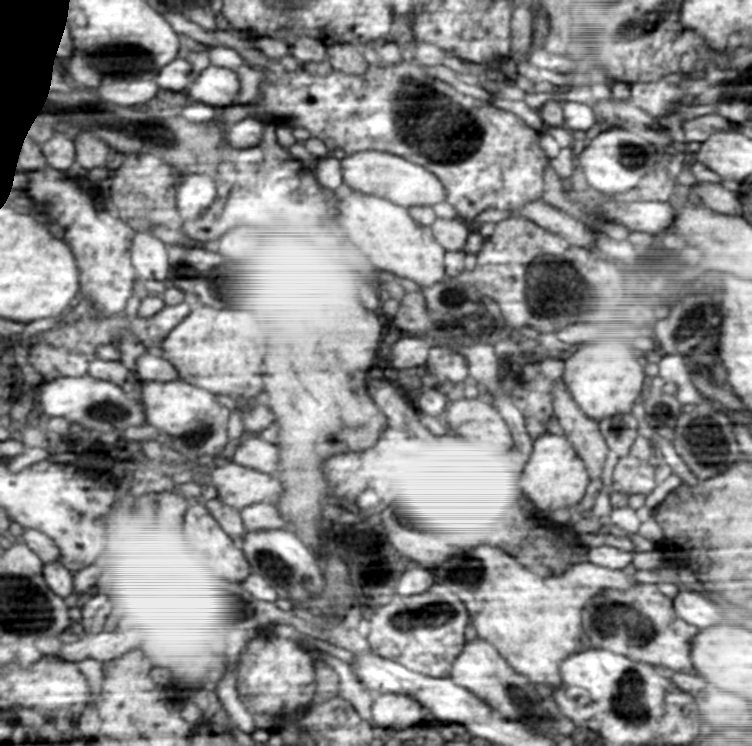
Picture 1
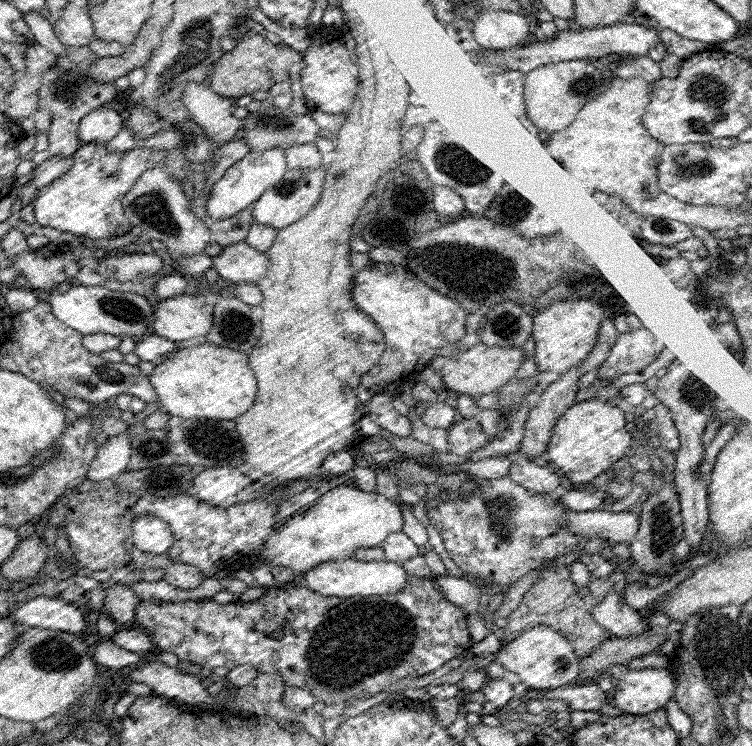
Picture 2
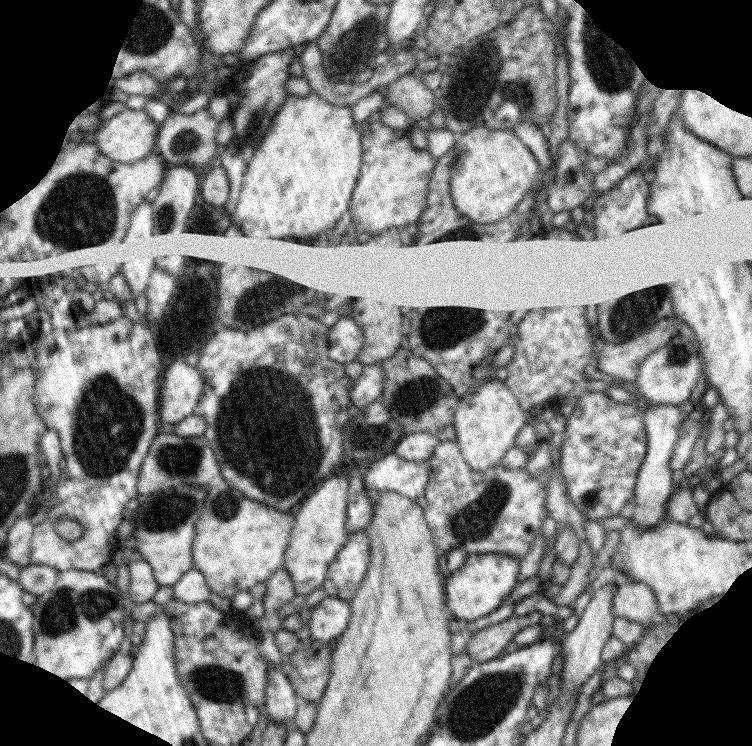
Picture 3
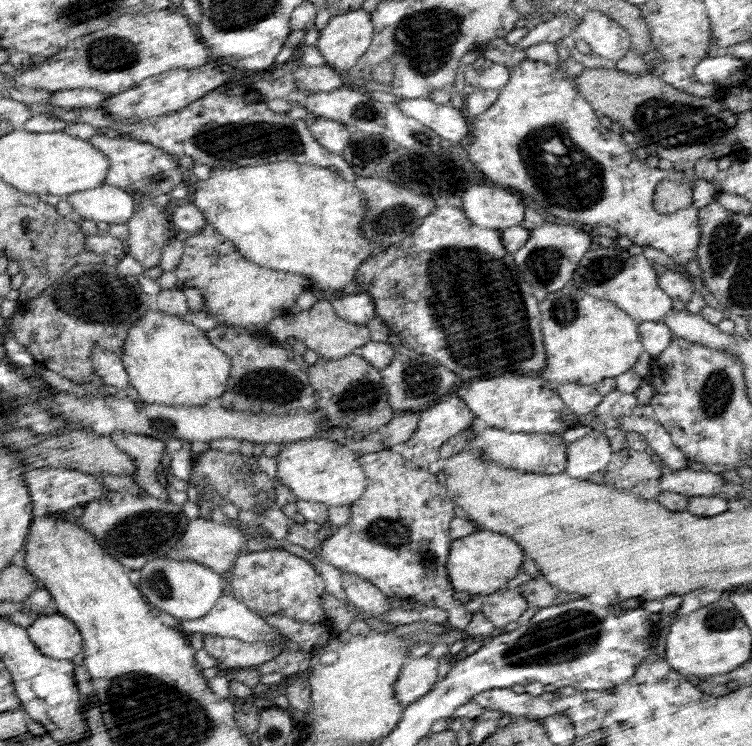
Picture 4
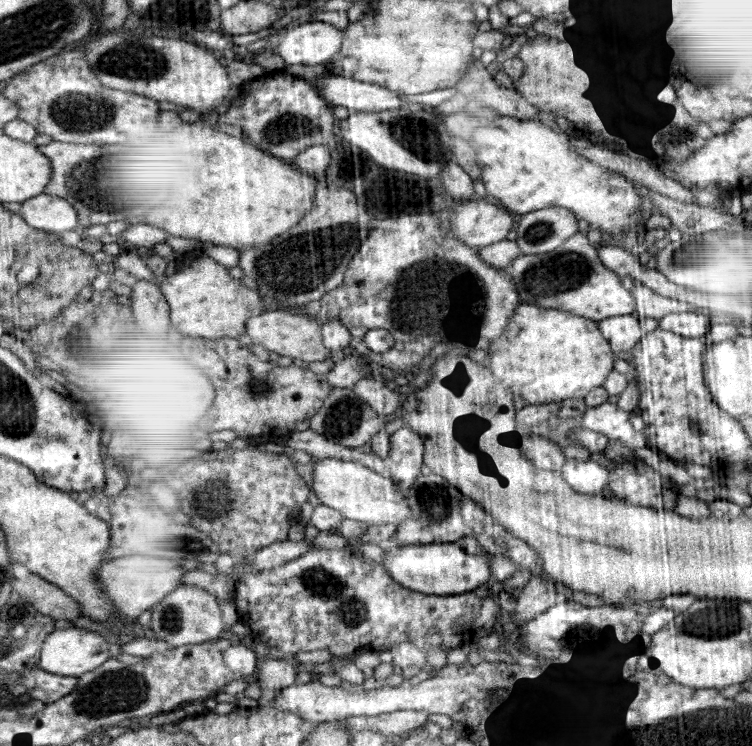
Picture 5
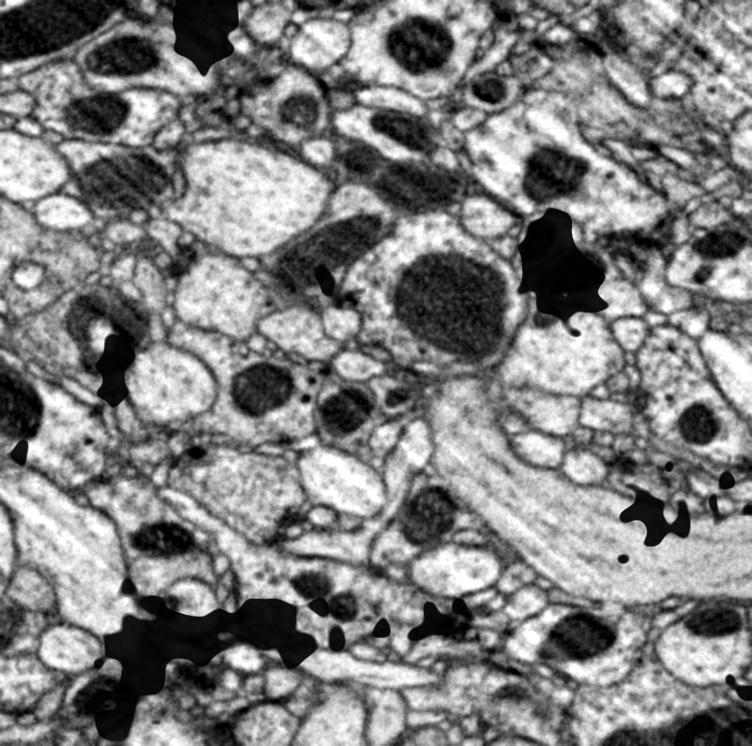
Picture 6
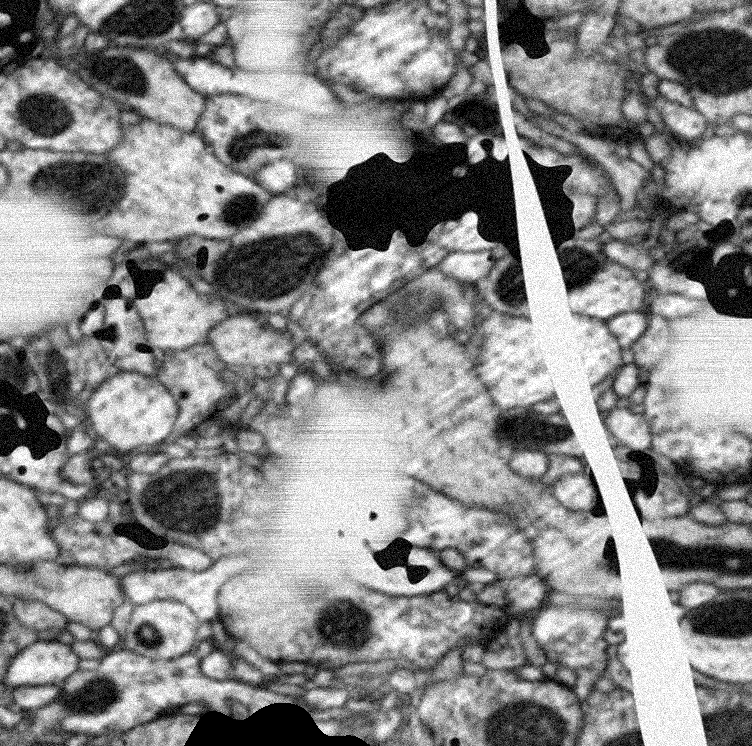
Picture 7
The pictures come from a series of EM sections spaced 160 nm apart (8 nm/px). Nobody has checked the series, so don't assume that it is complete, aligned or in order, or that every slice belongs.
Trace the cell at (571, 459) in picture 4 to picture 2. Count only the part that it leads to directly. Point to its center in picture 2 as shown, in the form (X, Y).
(151, 536)

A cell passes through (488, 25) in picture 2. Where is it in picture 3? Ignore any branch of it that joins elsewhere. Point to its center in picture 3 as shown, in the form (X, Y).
(131, 136)

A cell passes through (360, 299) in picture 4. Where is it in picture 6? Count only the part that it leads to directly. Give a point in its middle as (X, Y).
(342, 324)

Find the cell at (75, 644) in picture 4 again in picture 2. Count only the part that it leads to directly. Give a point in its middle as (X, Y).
(643, 691)

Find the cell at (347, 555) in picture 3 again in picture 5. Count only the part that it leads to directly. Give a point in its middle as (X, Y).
(545, 455)

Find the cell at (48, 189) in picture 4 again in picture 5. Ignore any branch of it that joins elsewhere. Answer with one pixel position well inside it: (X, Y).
(13, 171)

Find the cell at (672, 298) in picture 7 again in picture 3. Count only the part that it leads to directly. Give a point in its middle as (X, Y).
(143, 588)

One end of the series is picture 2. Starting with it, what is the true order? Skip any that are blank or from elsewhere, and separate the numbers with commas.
2, 1, 7, 5, 6, 3, 4

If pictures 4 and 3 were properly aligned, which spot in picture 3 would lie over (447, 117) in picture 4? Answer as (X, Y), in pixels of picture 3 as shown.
(125, 294)

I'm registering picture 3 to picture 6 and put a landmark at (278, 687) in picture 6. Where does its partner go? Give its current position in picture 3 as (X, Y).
(690, 497)

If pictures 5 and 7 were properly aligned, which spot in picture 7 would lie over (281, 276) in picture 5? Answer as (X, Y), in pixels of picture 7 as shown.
(260, 280)

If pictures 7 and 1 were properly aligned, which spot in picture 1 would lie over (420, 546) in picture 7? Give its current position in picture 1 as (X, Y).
(348, 194)

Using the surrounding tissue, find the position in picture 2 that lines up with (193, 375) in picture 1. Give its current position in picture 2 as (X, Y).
(179, 350)

